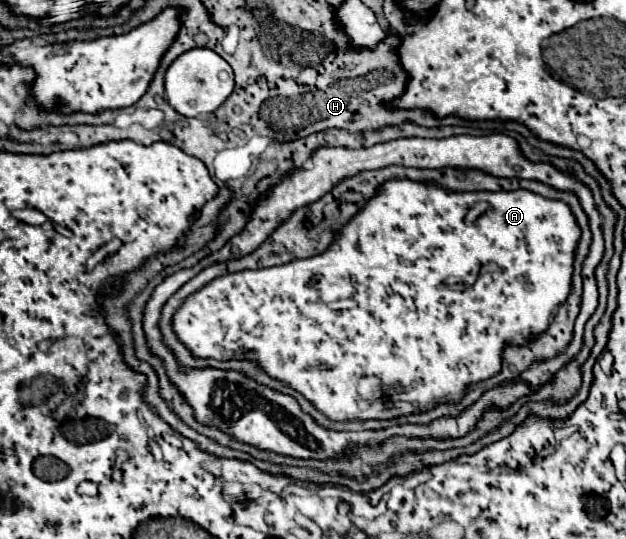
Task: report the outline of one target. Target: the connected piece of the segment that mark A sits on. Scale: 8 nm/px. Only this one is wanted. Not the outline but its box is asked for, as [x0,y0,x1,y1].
[172,179,582,423]

